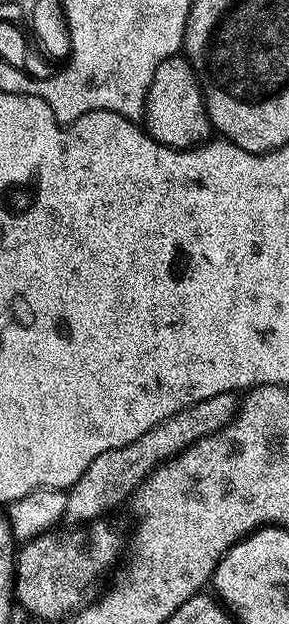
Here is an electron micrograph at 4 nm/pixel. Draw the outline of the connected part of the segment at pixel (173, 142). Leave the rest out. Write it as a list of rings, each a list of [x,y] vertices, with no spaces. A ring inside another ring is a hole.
[[[186,57],[166,58],[157,64],[157,72],[153,72],[153,84],[147,97],[145,129],[152,138],[175,150],[202,146],[212,137],[213,125],[208,114],[203,83]]]

